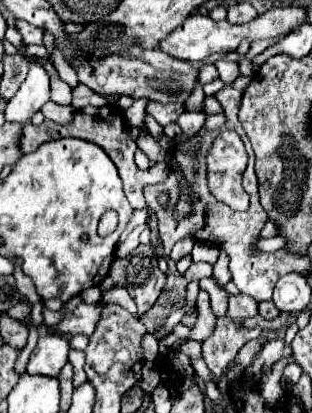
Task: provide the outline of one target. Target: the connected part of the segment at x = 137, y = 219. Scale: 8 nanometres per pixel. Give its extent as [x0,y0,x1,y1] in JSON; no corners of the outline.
[121,208,147,242]

